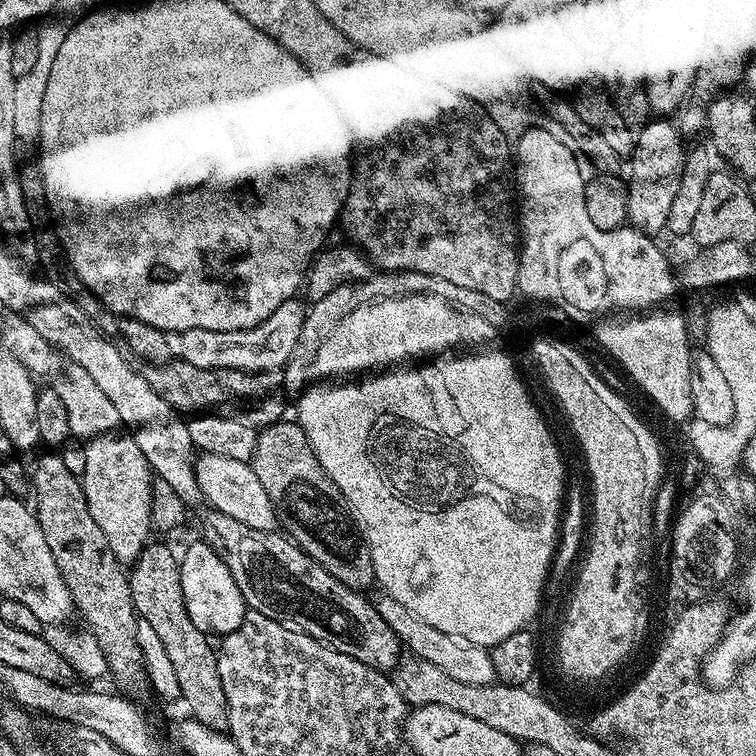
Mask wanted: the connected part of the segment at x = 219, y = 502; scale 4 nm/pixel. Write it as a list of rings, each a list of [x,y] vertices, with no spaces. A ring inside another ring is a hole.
[[[209,452],[197,455],[194,463],[200,494],[206,504],[208,500],[209,509],[226,514],[234,518],[234,522],[242,522],[242,526],[250,526],[254,530],[277,531],[276,507],[270,502],[270,494],[266,494],[262,482],[258,482],[258,474],[254,474],[251,463],[238,462],[238,458],[218,458],[218,454]]]

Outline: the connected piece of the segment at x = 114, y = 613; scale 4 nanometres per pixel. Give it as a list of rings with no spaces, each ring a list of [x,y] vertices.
[[[60,454],[42,457],[36,469],[31,469],[30,475],[33,480],[34,501],[36,500],[34,511],[42,526],[42,534],[46,534],[46,546],[50,546],[54,562],[58,562],[58,570],[72,594],[77,611],[81,611],[88,622],[87,631],[104,651],[111,679],[116,679],[124,688],[142,691],[148,684],[148,675],[144,669],[142,646],[138,644],[138,617],[128,585],[129,573],[110,548],[110,542],[98,526],[98,522],[94,522],[94,514],[90,514],[90,502],[86,502],[81,477],[75,476],[66,468]]]

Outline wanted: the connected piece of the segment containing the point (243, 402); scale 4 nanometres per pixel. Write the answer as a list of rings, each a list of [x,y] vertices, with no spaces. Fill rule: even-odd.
[[[173,358],[167,364],[144,364],[142,371],[150,390],[154,390],[158,398],[166,398],[168,405],[181,414],[234,418],[234,422],[243,422],[257,430],[285,419],[283,371],[202,370],[202,366],[190,366],[190,362],[179,358]]]

